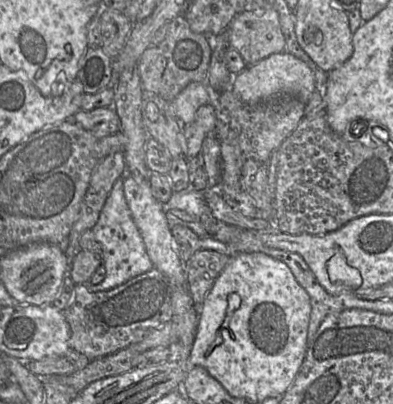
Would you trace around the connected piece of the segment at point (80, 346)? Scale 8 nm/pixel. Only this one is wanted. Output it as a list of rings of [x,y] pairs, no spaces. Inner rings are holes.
[[[156,267],[110,290],[92,292],[87,283],[74,285],[71,302],[63,310],[70,326],[70,348],[90,360],[113,354],[140,342],[152,330],[172,318],[168,278]]]

